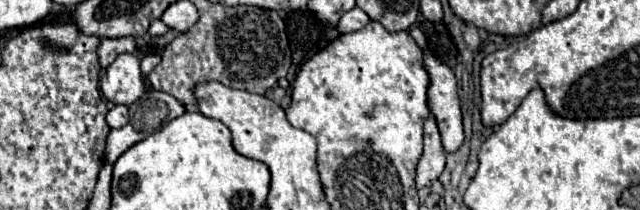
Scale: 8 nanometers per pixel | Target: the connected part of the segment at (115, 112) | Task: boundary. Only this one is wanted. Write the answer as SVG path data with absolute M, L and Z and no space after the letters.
M113 105L113 109L107 113L107 125L111 129L119 129L125 127L125 123L129 123L129 109L125 105Z

